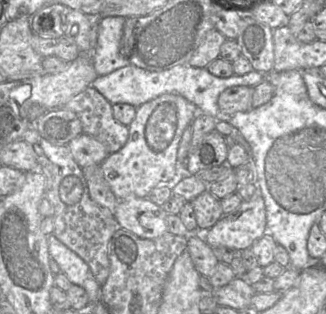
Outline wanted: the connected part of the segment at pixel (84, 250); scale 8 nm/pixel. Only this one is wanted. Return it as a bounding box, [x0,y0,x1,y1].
[21,124,120,285]

